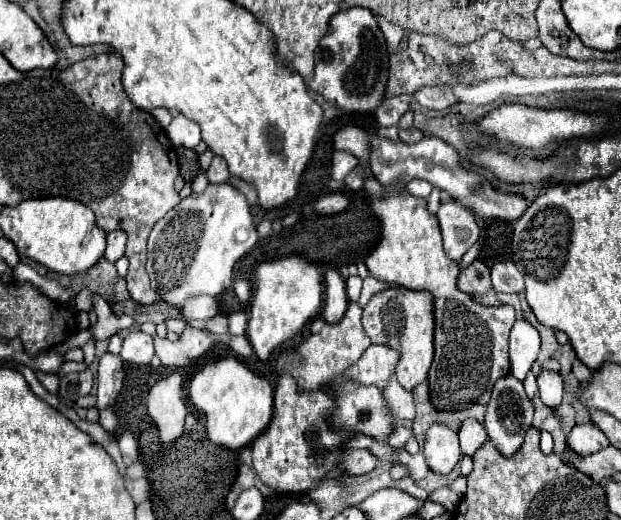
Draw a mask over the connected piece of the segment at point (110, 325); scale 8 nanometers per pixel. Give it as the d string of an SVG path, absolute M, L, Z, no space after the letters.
M96 295L96 297L92 299L92 311L94 311L96 317L98 317L96 327L92 329L92 335L94 335L96 341L108 339L108 337L112 337L116 331L134 325L134 317L132 317L132 315L122 315L122 319L116 319L116 317L112 315L112 309L110 309L108 301L106 301L104 297L100 297L100 295Z

